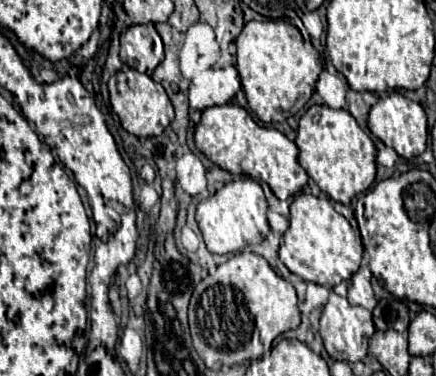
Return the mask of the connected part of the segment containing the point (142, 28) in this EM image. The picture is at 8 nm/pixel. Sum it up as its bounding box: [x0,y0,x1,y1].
[119,23,164,75]

